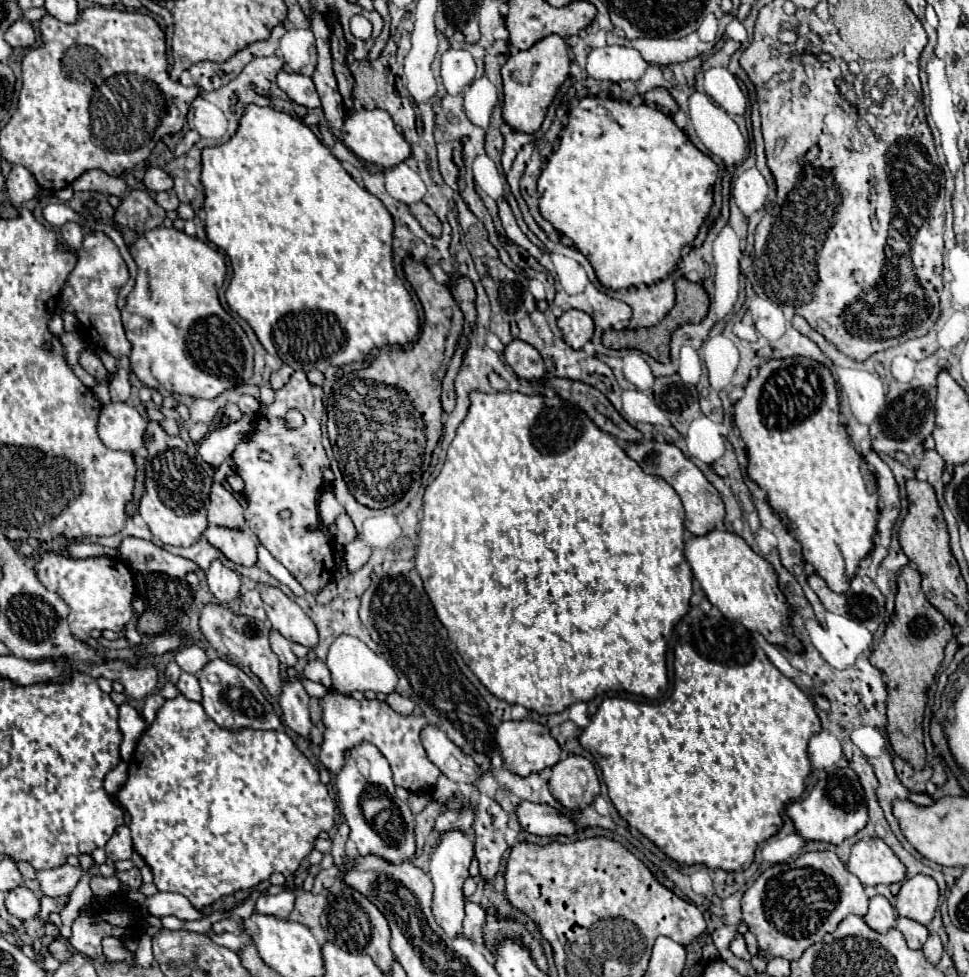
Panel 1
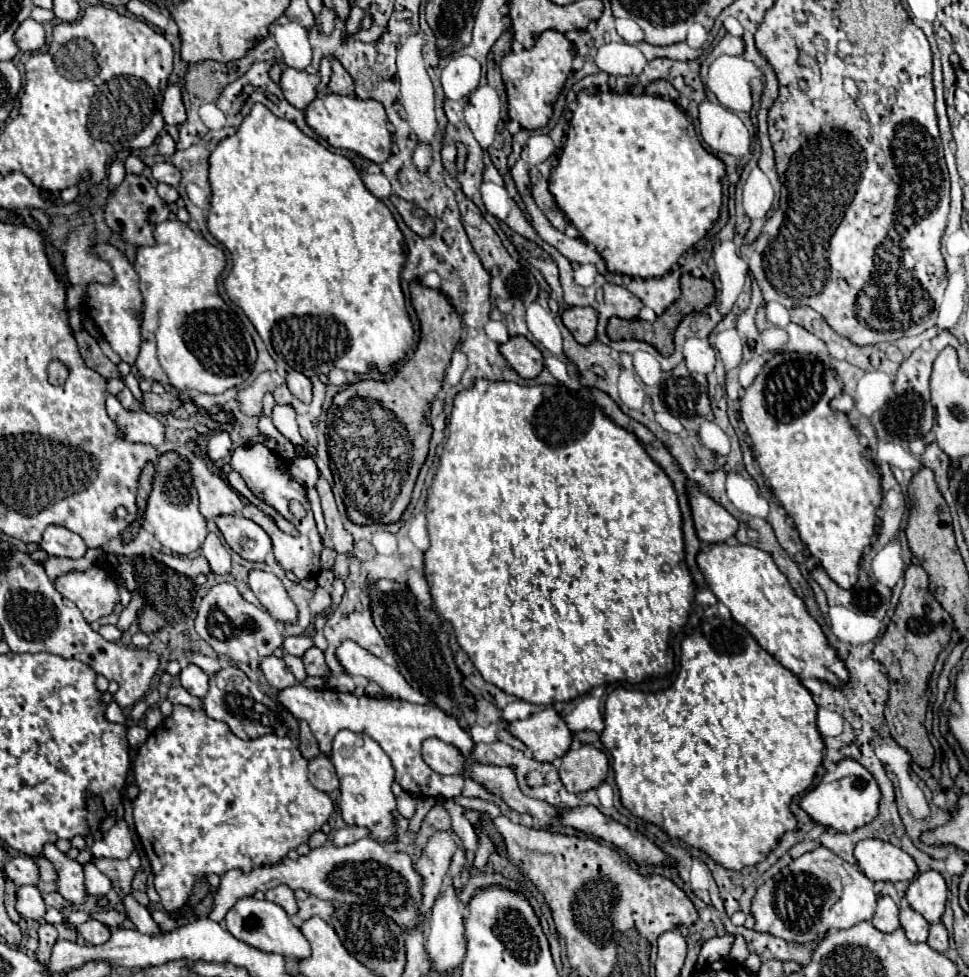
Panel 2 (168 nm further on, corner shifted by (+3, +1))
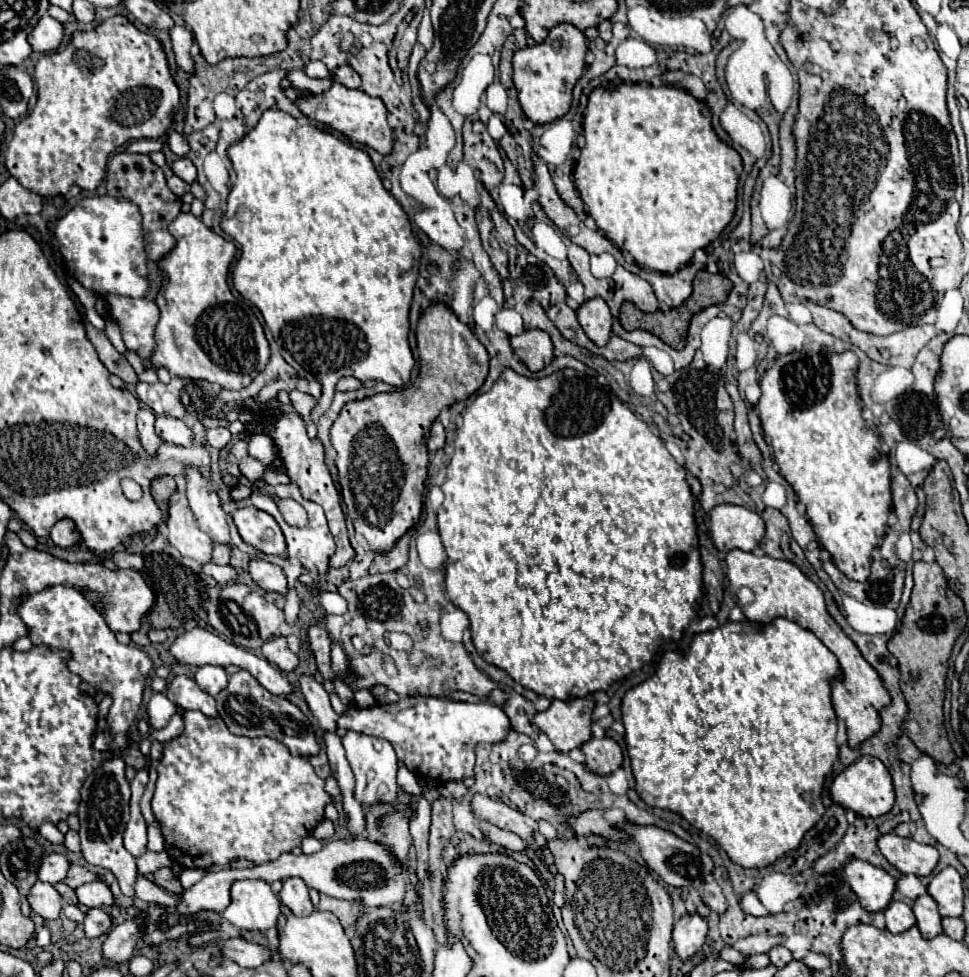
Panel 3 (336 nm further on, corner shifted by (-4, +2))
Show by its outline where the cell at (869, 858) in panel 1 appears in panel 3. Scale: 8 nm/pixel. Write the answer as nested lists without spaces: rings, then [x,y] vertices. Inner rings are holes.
[[[881,835],[877,839],[877,847],[883,853],[883,857],[903,875],[917,875],[917,877],[931,875],[939,859],[935,847],[915,843],[913,839],[897,835]]]

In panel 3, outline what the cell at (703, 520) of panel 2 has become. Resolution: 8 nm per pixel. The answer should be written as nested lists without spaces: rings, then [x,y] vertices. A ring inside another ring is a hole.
[[[717,505],[709,511],[709,535],[721,553],[731,549],[751,551],[759,545],[763,533],[763,519],[751,509],[737,505]]]

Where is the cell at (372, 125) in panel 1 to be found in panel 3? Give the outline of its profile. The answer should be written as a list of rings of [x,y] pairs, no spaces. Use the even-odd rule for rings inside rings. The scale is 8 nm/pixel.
[[[333,83],[333,87],[327,93],[297,99],[297,105],[303,111],[303,115],[333,131],[339,131],[353,143],[367,145],[381,155],[389,155],[393,151],[393,131],[387,123],[385,103],[379,97],[369,97],[359,89],[347,89],[341,83]]]

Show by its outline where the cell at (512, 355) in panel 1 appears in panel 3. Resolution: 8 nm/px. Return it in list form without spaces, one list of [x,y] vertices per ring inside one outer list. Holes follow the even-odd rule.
[[[523,331],[511,337],[511,347],[531,371],[541,371],[553,361],[553,343],[545,331]]]

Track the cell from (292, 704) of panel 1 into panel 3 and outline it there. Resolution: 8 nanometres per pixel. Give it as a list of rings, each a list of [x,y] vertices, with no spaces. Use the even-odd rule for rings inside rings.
[[[285,637],[269,639],[267,643],[263,643],[261,653],[263,653],[263,657],[265,657],[271,665],[275,665],[277,669],[281,669],[283,673],[291,673],[291,671],[297,667],[297,663],[299,663],[299,657],[289,651]]]

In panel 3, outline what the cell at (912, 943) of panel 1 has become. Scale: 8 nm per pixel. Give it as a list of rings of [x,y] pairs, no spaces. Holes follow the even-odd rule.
[[[931,895],[917,897],[913,903],[913,913],[917,917],[917,927],[925,939],[933,939],[941,933],[941,915]]]

